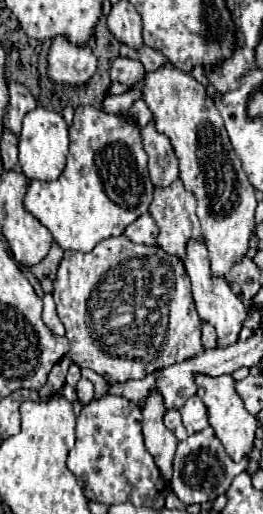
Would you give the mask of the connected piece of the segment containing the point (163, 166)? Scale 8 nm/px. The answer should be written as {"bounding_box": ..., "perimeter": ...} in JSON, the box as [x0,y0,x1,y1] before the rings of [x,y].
{"bounding_box":[141,122,177,186],"perimeter":[[[149,122],[145,128],[141,128],[143,136],[143,148],[149,156],[149,174],[155,186],[169,186],[177,176],[177,156],[175,150],[165,138],[165,134],[157,132],[153,122]]]}

